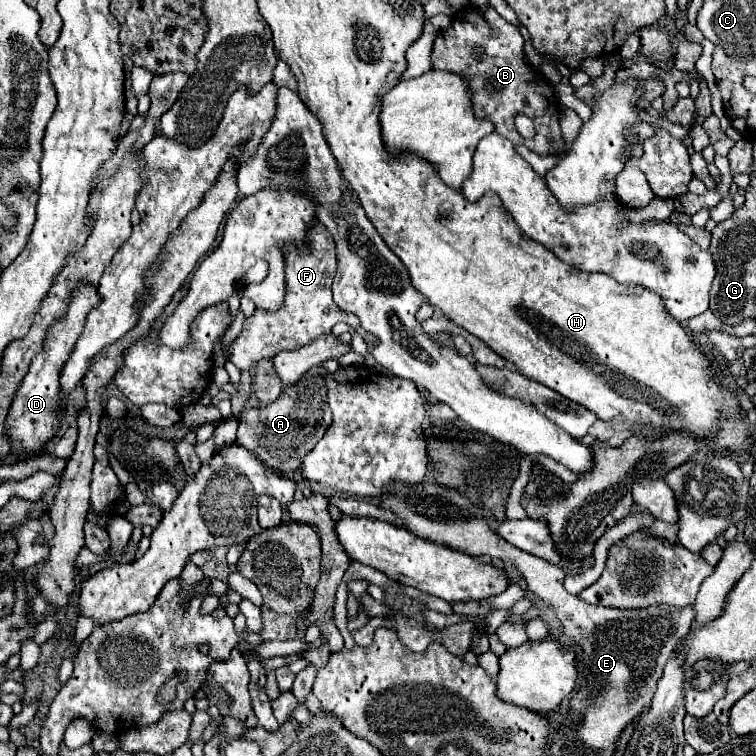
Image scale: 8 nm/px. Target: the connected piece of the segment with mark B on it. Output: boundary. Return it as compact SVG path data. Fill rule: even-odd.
M484 5L478 11L470 7L468 11L454 17L454 23L446 31L438 31L432 47L432 69L460 75L468 81L468 91L472 95L474 115L478 119L494 123L494 131L514 145L526 145L538 155L552 155L554 145L562 143L562 131L558 125L560 105L550 81L530 69L524 63L524 37L518 27L510 25L490 5ZM482 45L486 57L476 61L472 57L472 47ZM526 113L534 119L536 137L524 139L514 127L514 115Z

